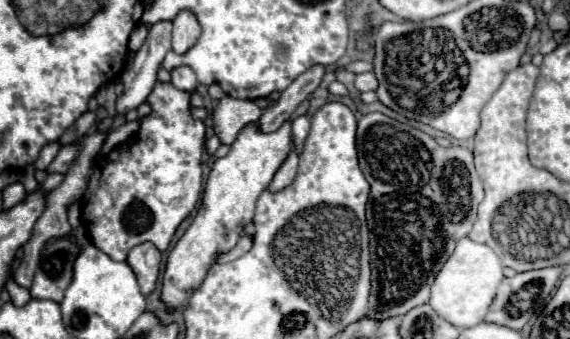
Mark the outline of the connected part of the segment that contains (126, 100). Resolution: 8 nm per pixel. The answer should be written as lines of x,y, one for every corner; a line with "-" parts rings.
159,21
155,25
149,27
149,35
145,39
145,43
141,45
141,49
135,53
135,63
131,65
129,71
123,73
123,95
117,99
117,113
125,115
125,111
129,109
137,109
145,97
151,93
155,81
157,81
157,69
165,57
165,53
171,49
171,21

